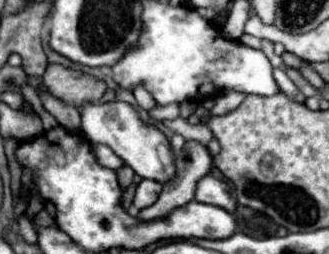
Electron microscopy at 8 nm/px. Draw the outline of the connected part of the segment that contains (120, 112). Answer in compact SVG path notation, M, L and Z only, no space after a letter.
M86 103L82 109L82 131L90 143L108 145L128 167L136 171L142 179L152 179L158 183L168 183L176 175L174 153L164 137L164 133L152 125L146 125L128 103Z

